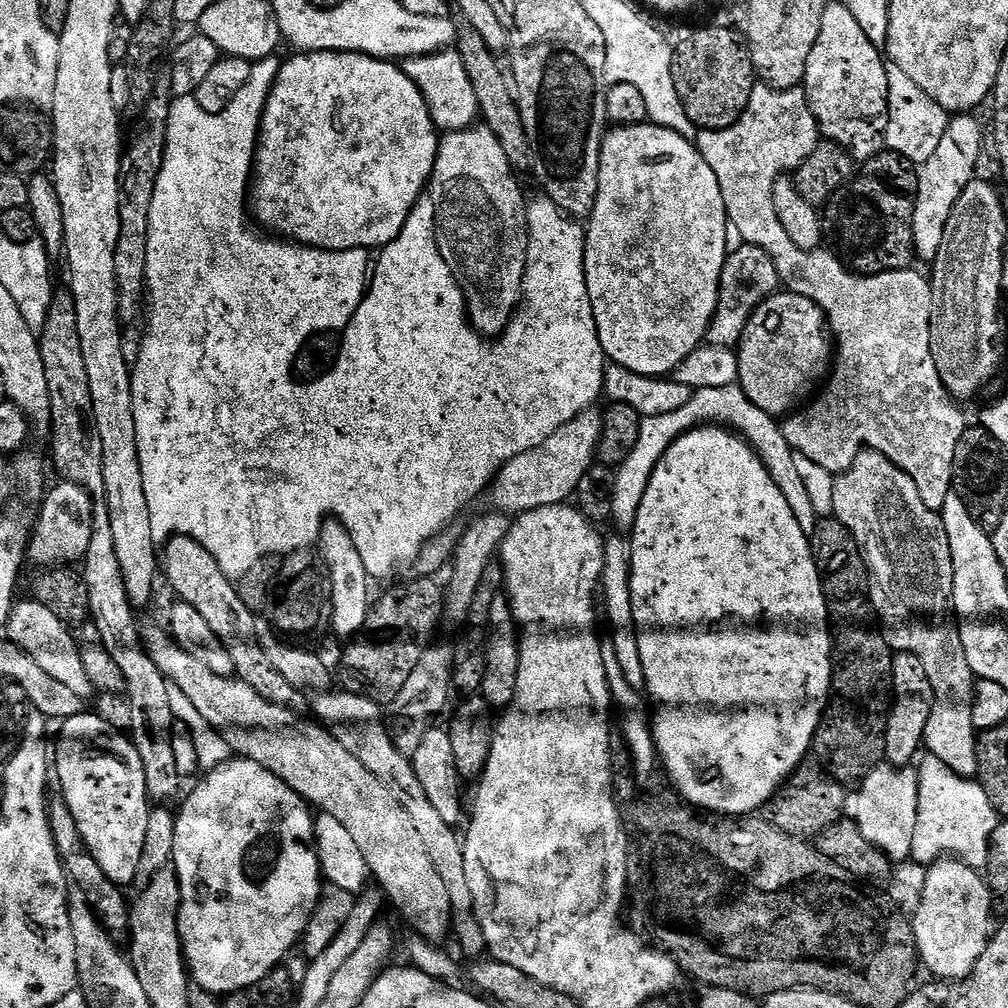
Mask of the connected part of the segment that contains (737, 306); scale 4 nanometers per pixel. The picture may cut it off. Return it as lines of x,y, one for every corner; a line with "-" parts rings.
741,243
740,248
733,247
722,266
722,278
718,290
718,306
714,310
714,318
708,327
706,343
710,346
722,346
735,349
739,345
742,334
758,306
766,302
766,298
775,296
781,291
782,283
778,270
764,250
758,246

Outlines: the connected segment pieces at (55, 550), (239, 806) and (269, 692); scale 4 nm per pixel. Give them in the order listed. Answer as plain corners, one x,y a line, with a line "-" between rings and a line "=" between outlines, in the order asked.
60,480
43,493
40,517
30,532
27,559
41,564
47,570
53,566
72,566
83,561
86,550
90,550
90,530
92,529
92,499
82,486
69,480
=
233,758
225,764
219,764
207,773
208,776
188,797
183,797
184,805
176,812
176,833
174,834
174,854
171,867
175,868
180,883
180,906
176,913
176,921
180,927
180,941
184,947
184,962
188,965
188,975
195,987
211,992
217,998
231,996
234,992
242,992
254,986
258,978
266,978
274,969
285,963
284,955
292,947
301,943
308,919
316,909
322,891
322,873
320,859
316,853
316,821
311,807
305,806
304,800
282,778
270,774
253,760
=
189,536
172,537
162,548
162,576
168,579
169,586
180,595
177,597
183,603
194,606
194,610
206,618
210,630
218,634
218,642
222,642
234,661
237,679
246,681
248,686
254,686
267,701
285,706
294,704
300,696
299,689
290,686
290,682
278,673
262,650
256,637
257,613
250,611
246,602
242,602
236,584
226,574
222,574
218,562
214,562
214,556
210,550
206,550
206,546

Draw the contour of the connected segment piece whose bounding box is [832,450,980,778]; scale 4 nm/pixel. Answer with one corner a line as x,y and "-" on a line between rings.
865,450
854,458
854,466
850,466
850,470
836,476
832,516
860,548
868,567
870,603
882,625
886,642
890,642
893,653
914,654
914,658
918,658
926,669
930,686
934,686
934,706
930,710
930,722
926,722
923,747
934,758
946,762
954,774
975,777
980,771
980,763
972,699
978,677
970,670
966,650
962,650
962,638
952,606
954,558
950,554
950,538
946,538
943,515
932,512
930,506
922,502
922,494
918,494
918,486
914,486
914,478
910,478
906,470
894,466
886,454

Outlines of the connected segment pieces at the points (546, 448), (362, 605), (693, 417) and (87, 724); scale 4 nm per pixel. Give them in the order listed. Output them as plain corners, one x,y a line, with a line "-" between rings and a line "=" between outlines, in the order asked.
599,411
581,412
538,446
524,448
517,456
515,453
500,467
490,485
491,507
515,518
521,512
571,501
575,497
578,482
582,482
582,474
586,474
596,460
603,421
=
335,518
325,520
320,527
318,552
328,569
328,580
332,583
332,626
331,631
343,638
355,637
364,629
368,617
370,599
368,600
368,584
370,577
366,566
362,566
362,554
358,554
358,546
354,546
354,538
340,521
=
739,383
730,386
714,386
713,388
697,388
693,391
690,402
673,410
671,414
654,414
641,419
638,430
638,442
634,450
630,450
630,458
622,462
615,469
616,481
614,482
614,494
612,495
612,520
618,527
630,530
636,524
638,506
642,506
642,494
646,494
646,486
650,482
650,474
654,466
666,454
666,450
683,432
689,432
701,426
723,426
747,440
749,446
762,458
766,470
774,478
778,490
786,497
786,502
798,518
802,530
806,533
815,533
818,517
814,505
810,503
810,494
806,491
806,485
802,482
798,465
794,463
796,453
792,451
790,442
786,442
786,434
781,421
777,417
766,414
766,410
758,410
750,398
740,388
=
88,715
72,716
69,720
63,721
61,728
64,729
60,732
60,745
57,748
55,745
54,748
54,772
55,775
56,772
60,775
61,789
59,788
59,791
74,814
74,822
78,822
78,830
86,842
86,846
90,850
94,862
98,862
98,866
102,866
102,870
106,873
106,878
110,878
110,882
121,886
127,886
127,884
135,885
137,883
138,861
142,858
142,845
146,838
146,822
148,821
148,813
150,811
150,801
148,791
146,790
146,770
142,770
142,758
138,758
138,750
132,745
131,739
123,731
120,733
114,725
107,724
100,716

